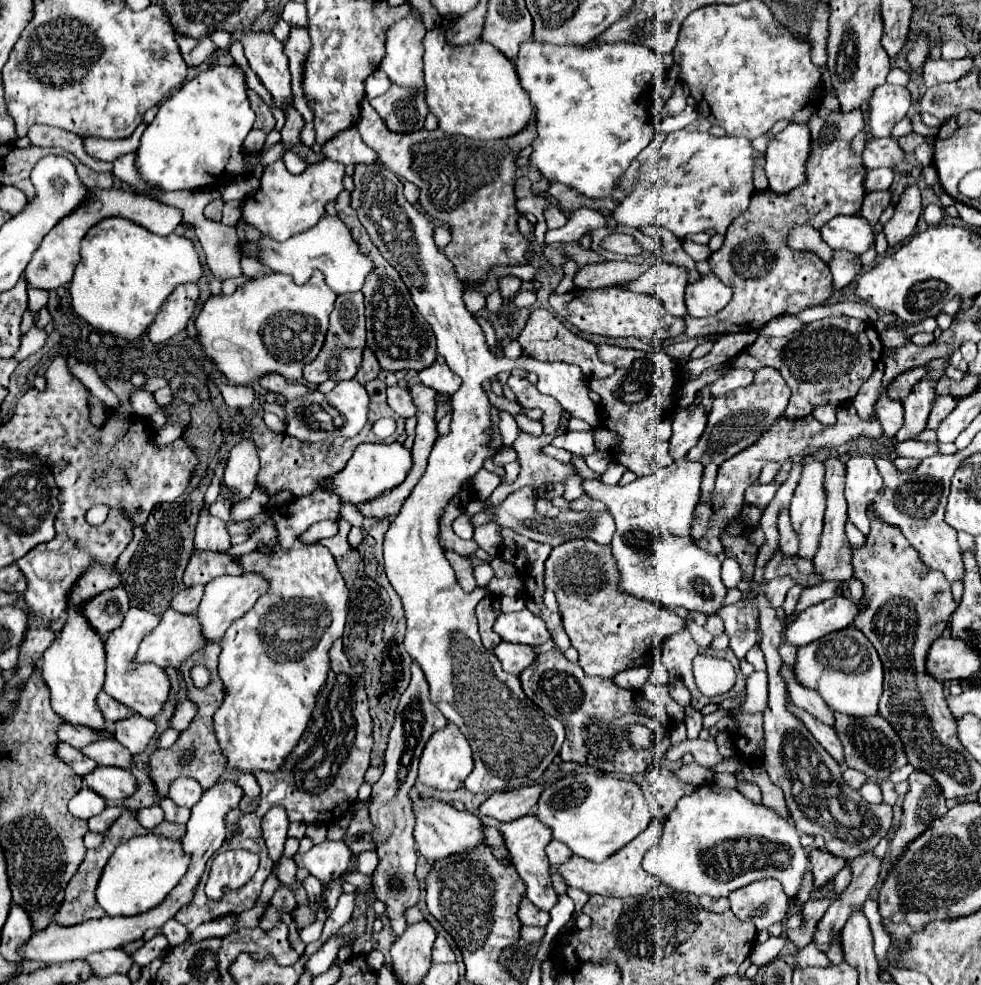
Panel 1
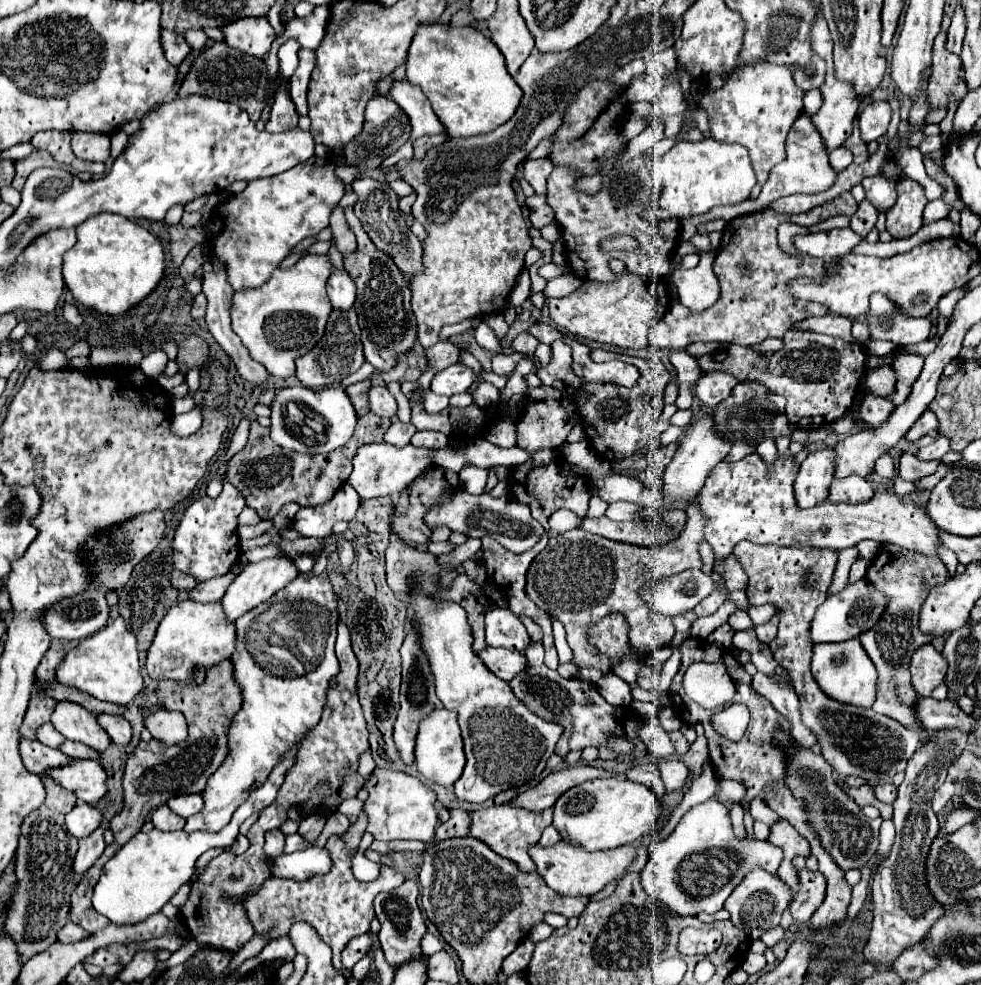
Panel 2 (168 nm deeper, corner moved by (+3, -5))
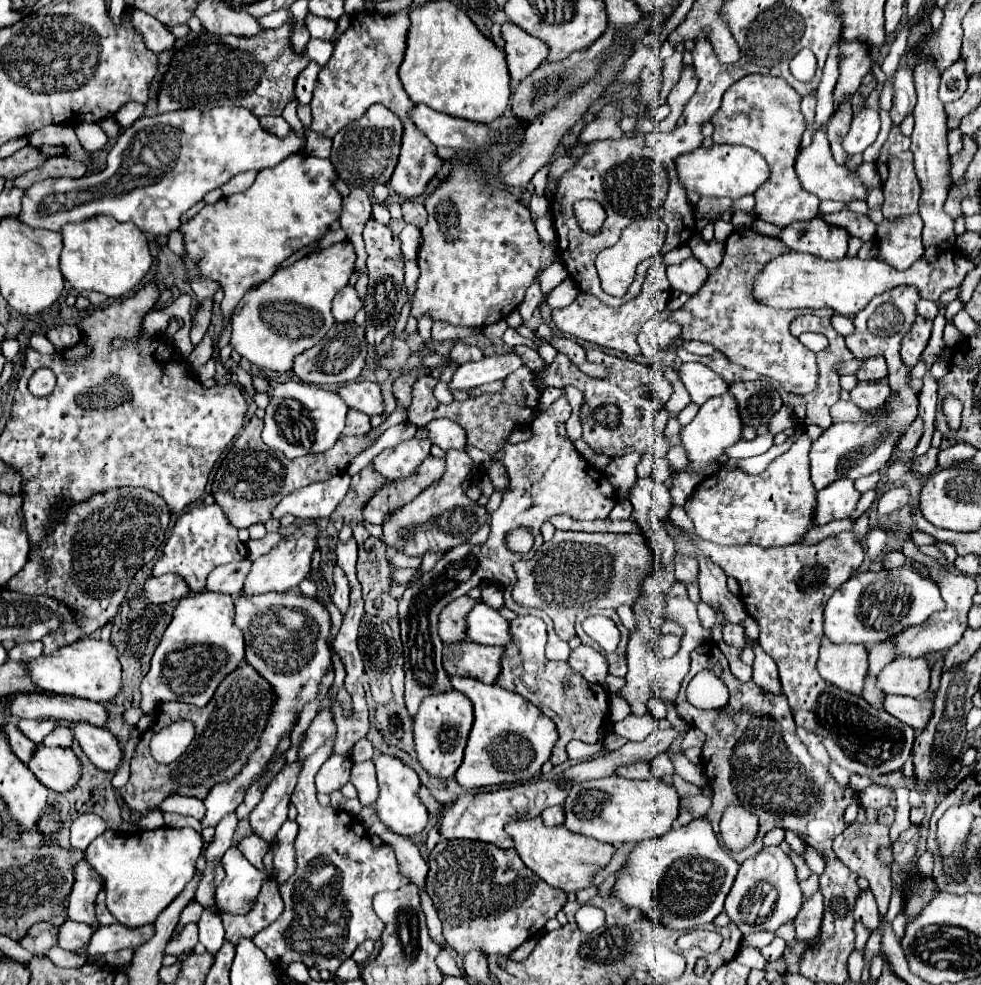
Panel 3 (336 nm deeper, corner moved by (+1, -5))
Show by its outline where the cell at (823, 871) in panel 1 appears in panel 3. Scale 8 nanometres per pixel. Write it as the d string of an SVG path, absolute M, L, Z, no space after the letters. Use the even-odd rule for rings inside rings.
M818 889L814 895L804 899L802 909L798 911L798 917L794 919L796 939L808 941L808 943L814 941L822 923L822 913L824 913L824 901L822 901L822 891Z

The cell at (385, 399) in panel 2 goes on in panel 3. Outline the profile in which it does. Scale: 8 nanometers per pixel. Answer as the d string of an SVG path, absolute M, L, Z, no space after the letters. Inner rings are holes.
M358 381L344 385L338 395L346 401L348 407L354 407L366 415L382 415L384 399L380 393L380 385L374 381Z

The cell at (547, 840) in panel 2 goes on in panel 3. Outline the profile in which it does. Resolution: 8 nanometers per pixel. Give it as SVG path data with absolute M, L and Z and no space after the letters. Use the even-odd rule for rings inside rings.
M554 805L554 807L544 809L542 821L546 821L546 825L562 825L564 823L564 809L562 809L562 805Z

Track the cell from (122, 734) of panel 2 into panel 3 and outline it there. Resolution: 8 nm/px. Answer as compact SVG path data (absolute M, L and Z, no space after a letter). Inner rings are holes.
M52 693L16 695L10 711L20 719L58 719L58 721L84 721L96 727L108 727L108 709L102 703L62 697Z

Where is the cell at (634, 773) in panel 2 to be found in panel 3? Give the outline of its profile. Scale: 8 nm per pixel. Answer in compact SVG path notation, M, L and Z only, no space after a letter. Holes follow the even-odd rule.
M640 761L640 763L634 763L634 765L628 765L628 767L620 767L618 769L618 775L626 777L626 779L650 779L652 773L650 773L650 765Z

